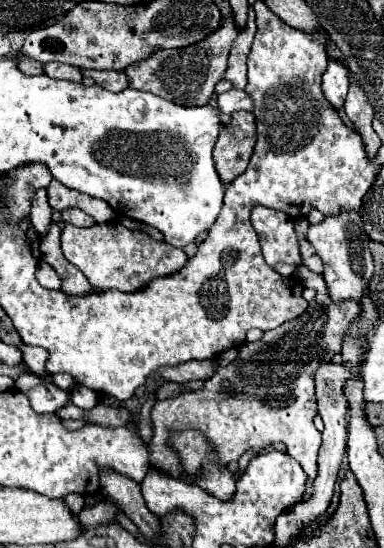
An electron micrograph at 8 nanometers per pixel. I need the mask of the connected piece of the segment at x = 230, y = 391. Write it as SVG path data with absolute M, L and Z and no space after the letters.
M303 265L295 271L295 275L305 281L305 287L313 287L317 291L305 313L277 329L267 331L263 335L265 343L255 341L238 346L237 365L231 363L227 367L219 367L213 373L213 379L207 379L201 389L157 401L151 409L153 441L149 443L149 451L153 459L159 459L159 469L171 477L179 477L179 459L165 441L169 431L201 429L203 435L215 445L223 465L239 461L247 449L255 449L257 453L275 441L285 443L287 455L291 455L307 475L307 487L301 501L313 495L317 451L321 445L321 433L313 425L313 417L317 415L313 375L319 365L329 363L335 353L341 353L345 331L349 331L351 319L361 311L359 305L351 301L343 301L343 305L333 303L327 295L323 277Z

